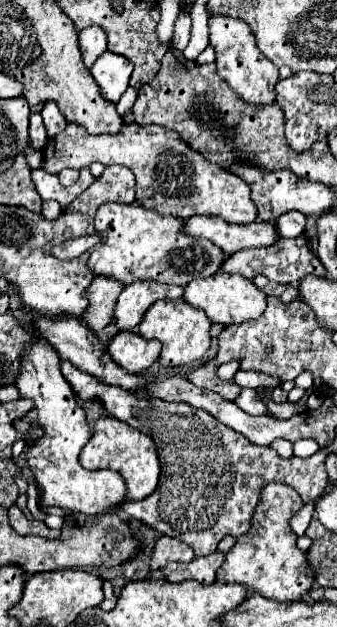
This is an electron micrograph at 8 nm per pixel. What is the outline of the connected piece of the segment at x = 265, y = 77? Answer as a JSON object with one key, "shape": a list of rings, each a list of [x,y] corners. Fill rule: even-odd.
{"shape":[[[210,16],[208,26],[210,44],[216,50],[216,66],[222,80],[226,80],[230,88],[250,104],[272,104],[276,100],[274,86],[278,82],[278,68],[258,50],[250,26],[244,20],[230,16]]]}

